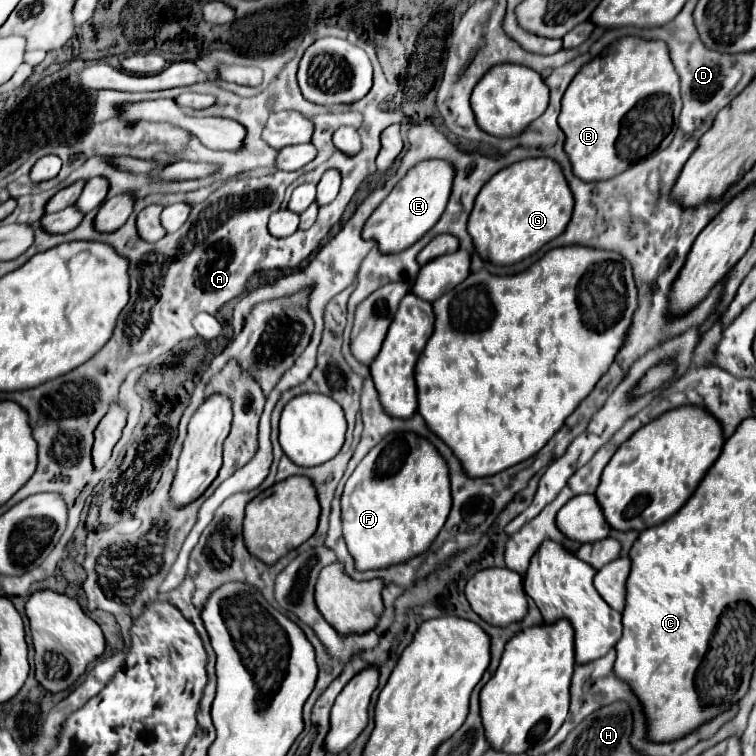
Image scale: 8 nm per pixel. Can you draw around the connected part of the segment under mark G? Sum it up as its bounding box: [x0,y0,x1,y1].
[469,158,573,264]

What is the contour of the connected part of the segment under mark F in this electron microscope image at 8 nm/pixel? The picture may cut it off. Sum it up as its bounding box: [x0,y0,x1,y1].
[341,432,451,570]

